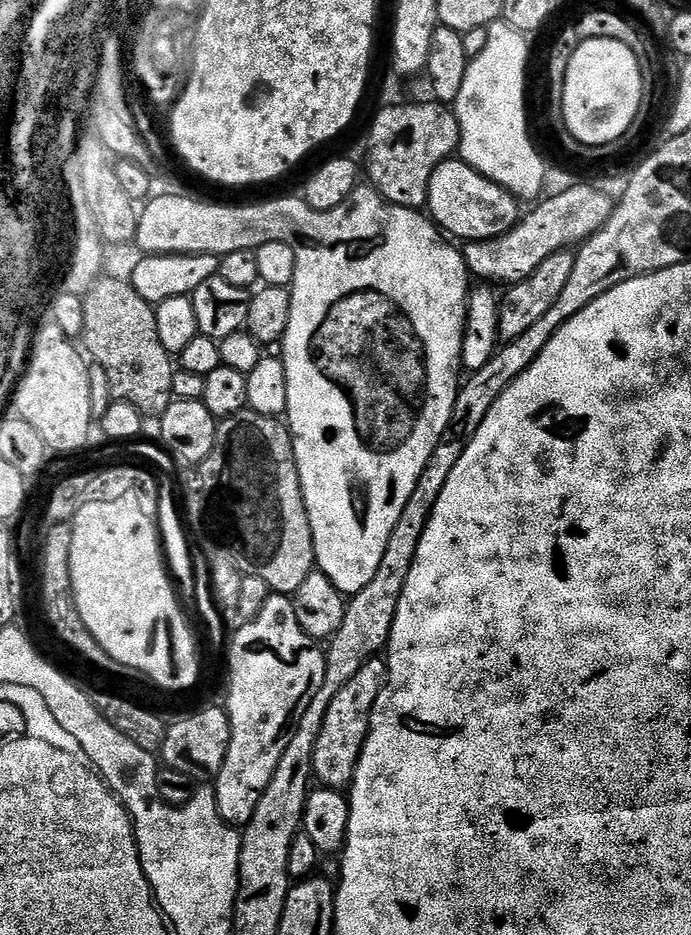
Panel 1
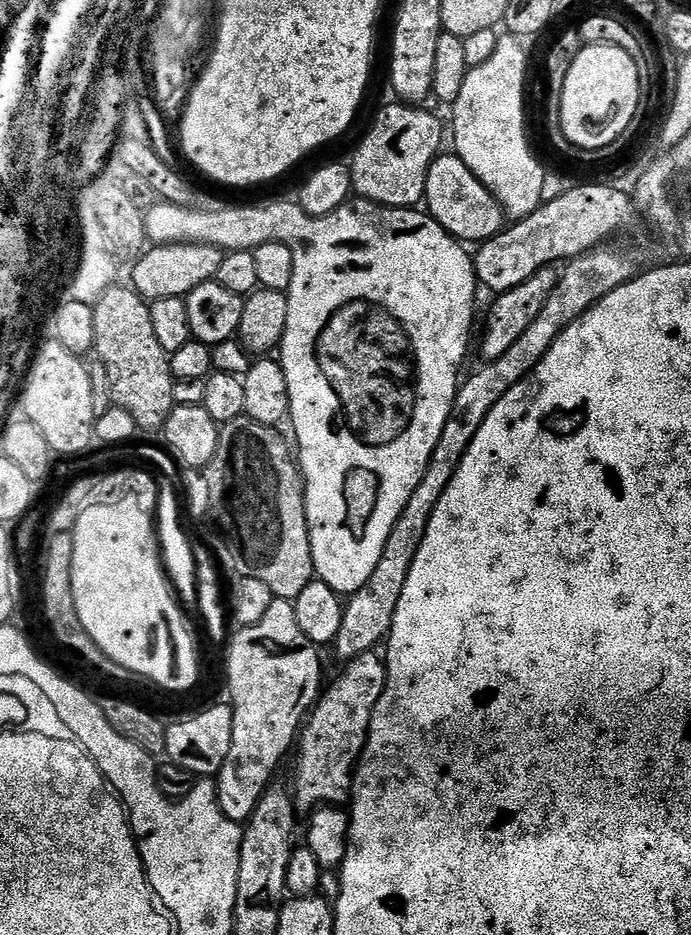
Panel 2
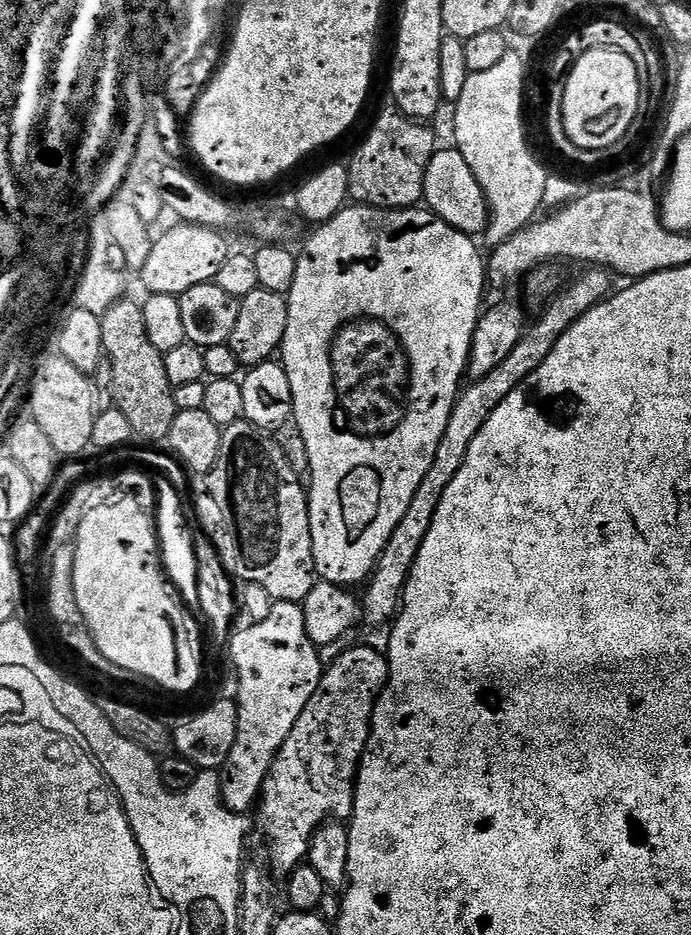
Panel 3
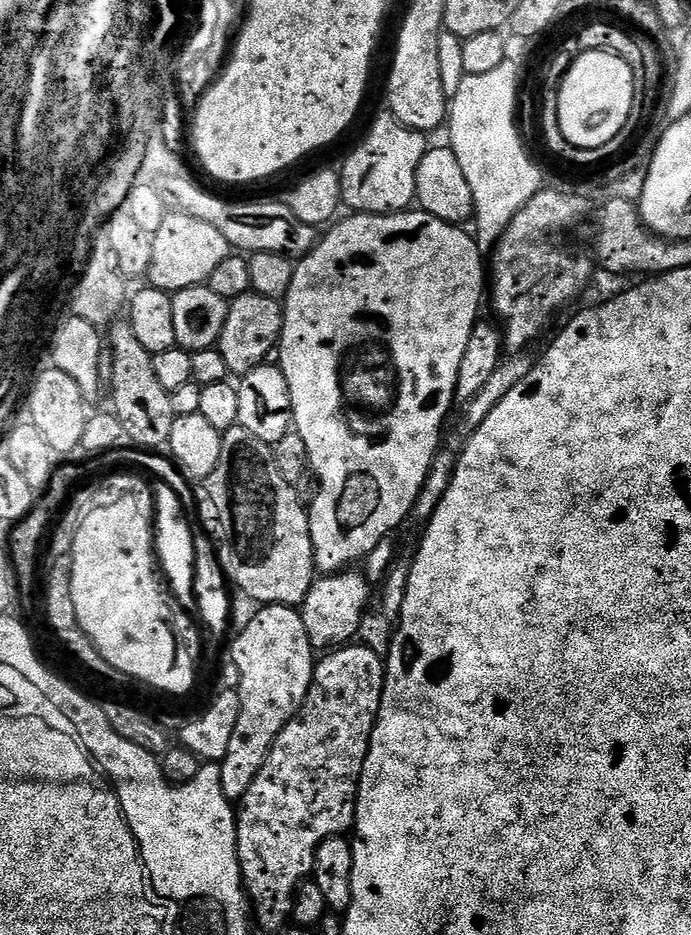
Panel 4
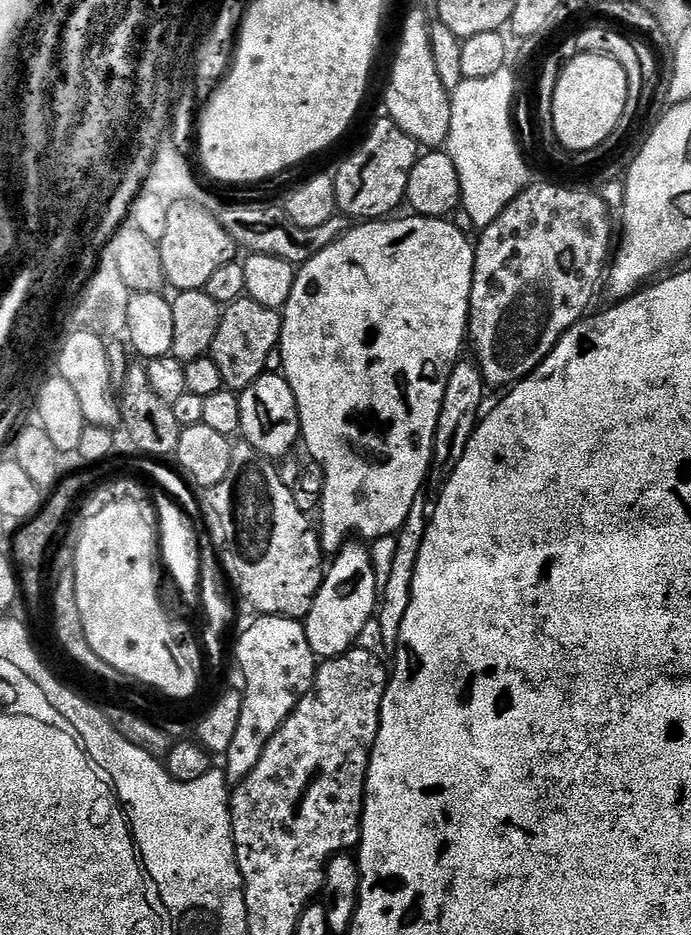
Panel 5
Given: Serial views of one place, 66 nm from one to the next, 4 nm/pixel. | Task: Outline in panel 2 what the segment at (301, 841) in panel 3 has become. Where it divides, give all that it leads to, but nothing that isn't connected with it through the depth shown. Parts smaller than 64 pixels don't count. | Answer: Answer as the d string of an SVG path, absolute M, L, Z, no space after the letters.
M375 651L363 652L361 656L355 656L353 660L347 661L343 665L344 673L328 689L327 687L323 689L324 697L322 692L319 699L315 701L311 709L312 717L310 712L307 719L303 721L298 732L298 743L294 748L296 765L292 768L292 784L290 783L290 791L297 809L315 810L321 806L344 806L349 803L354 787L354 773L364 755L364 744L368 740L372 711L380 701L380 695L383 694L388 683L385 661L381 657L379 660L376 655Z

